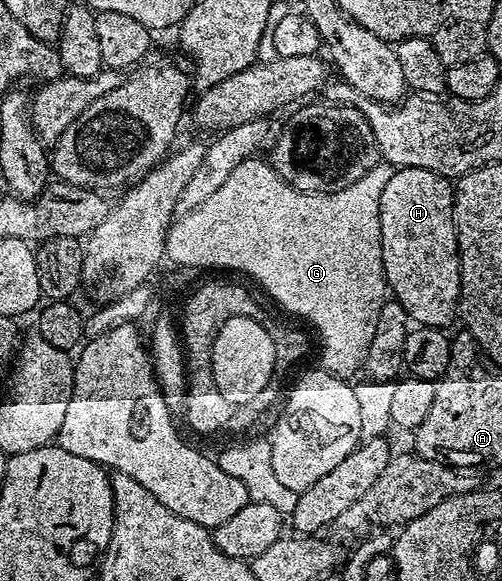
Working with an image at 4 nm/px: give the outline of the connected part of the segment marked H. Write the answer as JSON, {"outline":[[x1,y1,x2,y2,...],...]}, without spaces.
{"outline":[[398,168,394,171,391,182,383,186,383,198,379,198,379,226,381,227,381,257,383,258,383,270,385,282,392,299,400,304,406,317,410,321,426,328,441,328,452,318,453,312,458,311,461,298,461,257,457,254,457,227,453,224,453,194,455,188,446,177,435,174,431,170,422,168]]}

